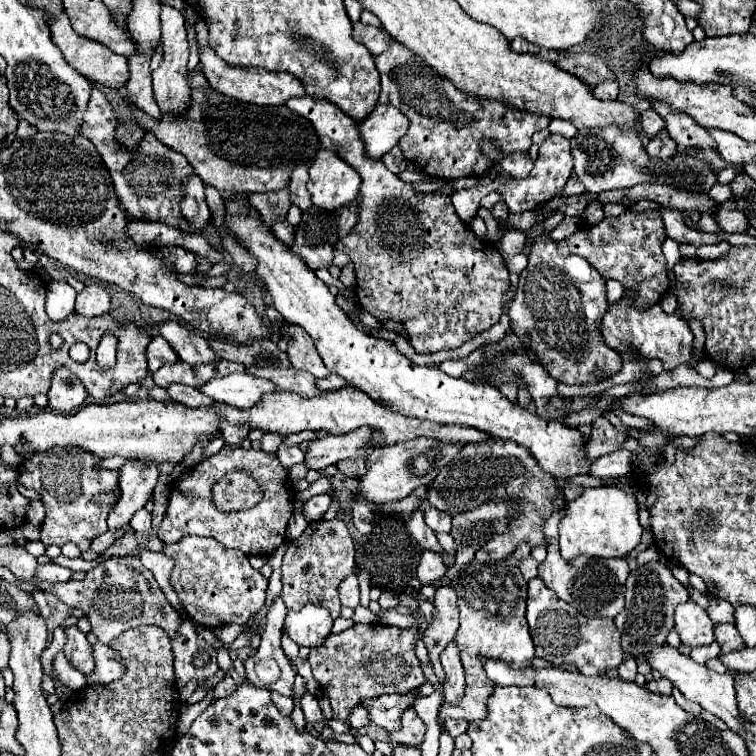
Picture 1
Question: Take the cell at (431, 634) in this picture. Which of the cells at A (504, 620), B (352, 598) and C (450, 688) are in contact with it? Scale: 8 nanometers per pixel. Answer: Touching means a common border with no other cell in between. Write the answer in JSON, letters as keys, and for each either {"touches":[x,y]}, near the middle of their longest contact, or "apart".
{"A":{"touches":[457,608]},"B":"apart","C":{"touches":[440,661]}}

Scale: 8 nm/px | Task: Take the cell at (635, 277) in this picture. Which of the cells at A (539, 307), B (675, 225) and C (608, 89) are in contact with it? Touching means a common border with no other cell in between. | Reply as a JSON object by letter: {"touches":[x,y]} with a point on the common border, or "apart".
{"A":{"touches":[584,259]},"B":{"touches":[662,221]},"C":"apart"}

